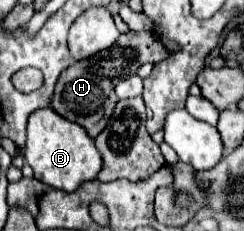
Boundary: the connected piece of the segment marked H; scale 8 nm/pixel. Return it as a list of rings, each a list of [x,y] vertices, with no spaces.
[[[150,32],[122,34],[110,50],[104,50],[100,54],[86,58],[86,60],[80,60],[60,74],[60,78],[56,82],[56,92],[52,96],[52,108],[56,112],[60,112],[64,118],[86,128],[86,132],[92,138],[96,138],[106,128],[106,124],[114,112],[114,106],[116,106],[114,86],[116,86],[116,82],[120,78],[124,78],[126,72],[136,72],[138,62],[140,64],[146,64],[146,62],[154,64],[164,58],[168,58],[166,48]]]

